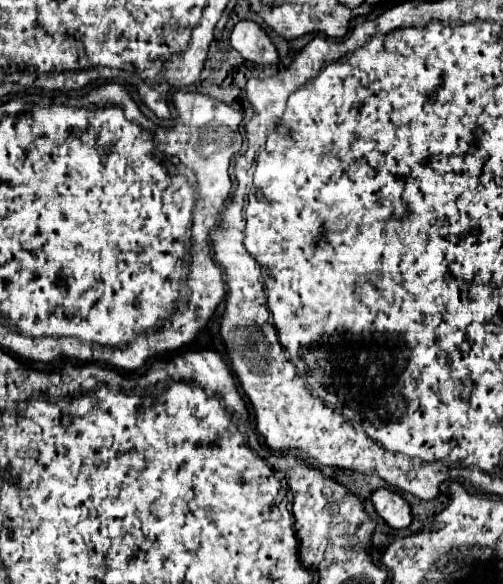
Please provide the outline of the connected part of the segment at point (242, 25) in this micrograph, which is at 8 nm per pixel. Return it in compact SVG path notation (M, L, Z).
M240 21L230 33L230 45L248 61L258 65L278 65L278 51L270 37L254 21Z

